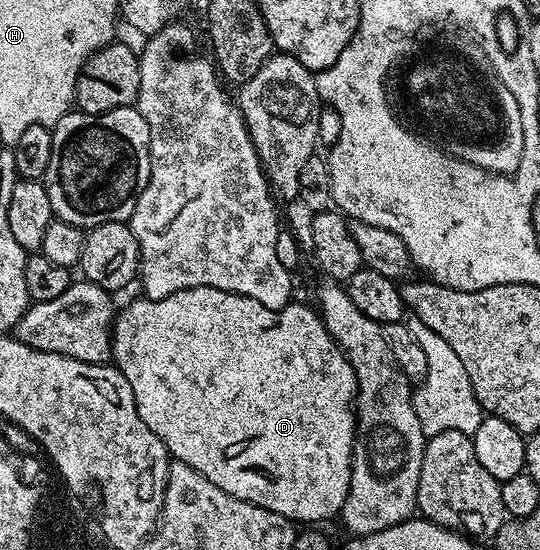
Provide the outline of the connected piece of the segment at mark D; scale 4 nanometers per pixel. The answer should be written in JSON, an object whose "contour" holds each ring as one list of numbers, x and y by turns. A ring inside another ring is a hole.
{"contour":[[200,286,176,290,171,296,163,296,163,300,155,300,138,296,130,306,116,311,111,331,111,362,117,371,131,384,131,392,135,396,135,404,143,424,163,440,170,455,184,466,195,468,211,484,223,488,231,496,244,502,253,502,264,510,285,512,285,502,277,491,281,490,281,462,289,458,289,462,301,462,301,458,329,458,329,462,337,462,337,450,333,450,333,432,339,429,339,423,333,420,333,376,339,373,337,366,325,362,321,366,321,350,337,350,337,342,329,335,329,329,321,320,321,315,312,305,296,306,290,304,282,310,263,308,259,300,248,298,242,294,232,294,219,288],[301,374,309,374,305,382,301,382]]}

